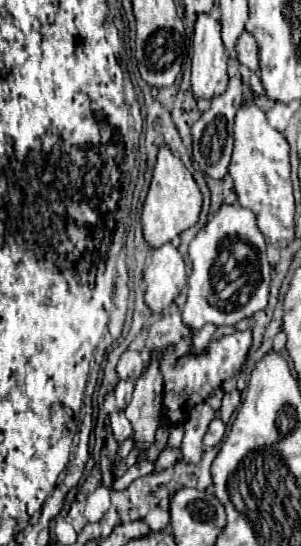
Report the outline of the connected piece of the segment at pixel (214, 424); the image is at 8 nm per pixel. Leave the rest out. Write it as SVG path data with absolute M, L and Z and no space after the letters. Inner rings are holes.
M214 418L214 420L210 422L210 426L208 426L206 436L204 436L204 446L208 448L208 446L220 444L222 438L224 438L224 432L226 432L226 424L224 424L220 418Z

